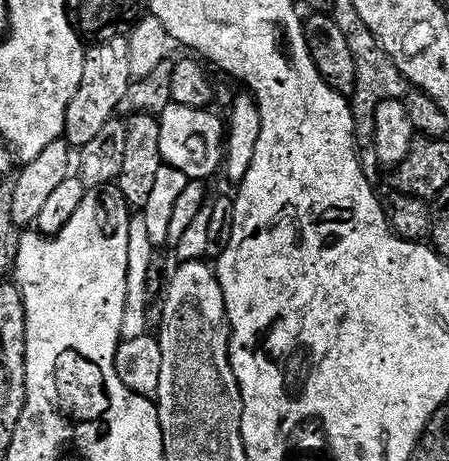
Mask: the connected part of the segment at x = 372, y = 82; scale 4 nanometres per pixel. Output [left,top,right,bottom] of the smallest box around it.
[349,24,409,185]

